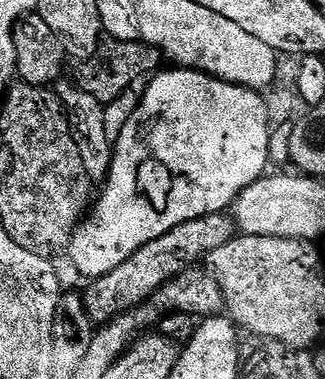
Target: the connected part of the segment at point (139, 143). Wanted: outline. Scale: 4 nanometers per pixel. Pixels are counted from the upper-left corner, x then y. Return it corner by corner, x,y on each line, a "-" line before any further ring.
167,69
171,70
156,73
147,91
142,91
137,112
129,116
129,124
125,124
121,136
113,143
111,173
102,183
103,195
99,203
97,198
90,207
71,237
71,262
87,280
113,272
137,248
165,236
177,224
230,211
239,193
268,173
272,128
266,118
264,95
199,70

